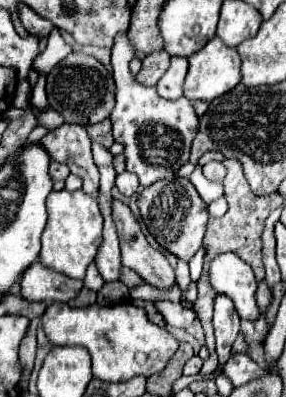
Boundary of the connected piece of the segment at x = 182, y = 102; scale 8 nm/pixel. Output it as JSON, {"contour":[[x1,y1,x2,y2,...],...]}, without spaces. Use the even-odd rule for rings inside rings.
{"contour":[[119,34,115,38,115,46,111,52,111,66,115,78,115,96,117,104,111,112,111,126,115,142,125,144,127,170,139,176,141,186,151,186,157,180,175,176,181,166,189,162,191,142,195,132,199,130,199,118,195,114,193,102,181,96,179,100,161,98,155,86,141,86,129,74,129,62,133,58,133,46,127,40,127,34]]}

